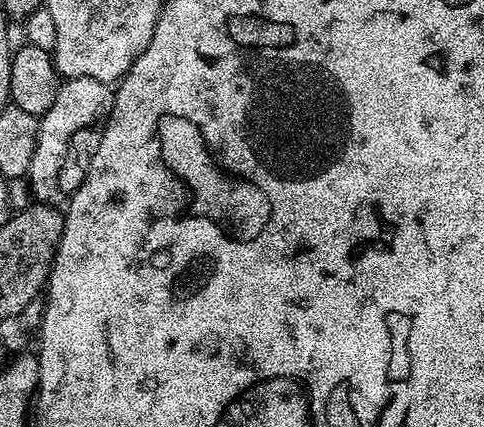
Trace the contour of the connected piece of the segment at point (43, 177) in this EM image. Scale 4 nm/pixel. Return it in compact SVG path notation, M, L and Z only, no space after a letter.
M70 78L57 89L55 104L40 115L35 156L27 175L27 190L41 204L61 204L72 196L85 178L86 163L73 151L73 137L92 122L100 123L113 107L114 91L106 83L90 78Z

